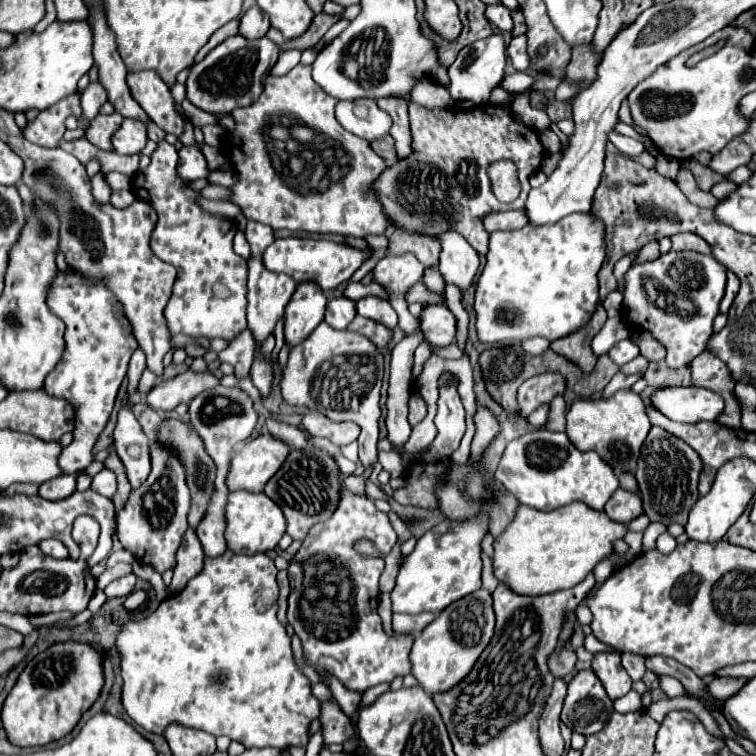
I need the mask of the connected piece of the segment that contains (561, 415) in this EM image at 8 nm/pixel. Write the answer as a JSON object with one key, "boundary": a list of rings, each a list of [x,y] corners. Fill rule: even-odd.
{"boundary":[[[556,396],[552,402],[550,402],[552,410],[550,410],[550,416],[548,416],[548,422],[544,424],[546,430],[552,430],[552,432],[564,432],[564,426],[566,426],[566,412],[564,412],[564,398],[562,396]]]}

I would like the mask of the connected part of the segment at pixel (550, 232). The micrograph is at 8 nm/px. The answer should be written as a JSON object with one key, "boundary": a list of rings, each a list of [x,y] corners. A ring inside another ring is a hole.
{"boundary":[[[576,212],[552,226],[524,226],[510,232],[492,232],[486,264],[476,282],[474,312],[476,334],[480,342],[500,340],[528,340],[528,338],[564,338],[584,328],[600,304],[598,294],[598,270],[606,260],[604,222],[592,212]]]}

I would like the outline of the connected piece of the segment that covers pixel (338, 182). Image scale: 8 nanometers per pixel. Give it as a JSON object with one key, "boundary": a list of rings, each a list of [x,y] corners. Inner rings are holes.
{"boundary":[[[298,64],[296,68],[292,68],[286,76],[268,76],[266,78],[266,84],[264,84],[264,90],[260,94],[260,98],[252,104],[252,106],[246,106],[246,108],[236,108],[232,112],[234,120],[236,120],[236,130],[228,136],[224,134],[222,138],[222,150],[226,152],[226,156],[230,156],[230,160],[234,162],[234,168],[240,176],[240,180],[232,186],[232,202],[236,202],[244,216],[248,220],[256,220],[256,222],[264,222],[272,228],[288,228],[288,230],[306,230],[306,232],[318,232],[318,234],[342,234],[342,236],[354,236],[354,238],[364,238],[368,234],[384,234],[386,228],[388,228],[388,216],[384,214],[384,208],[380,206],[380,200],[376,198],[376,190],[374,190],[374,182],[376,178],[388,168],[386,160],[380,158],[372,148],[370,148],[370,142],[364,142],[362,138],[356,138],[354,134],[348,134],[340,122],[336,122],[336,114],[334,114],[334,108],[336,108],[336,98],[332,98],[330,94],[326,94],[312,78],[312,72],[310,72],[310,66],[302,66]],[[296,128],[308,128],[312,130],[314,138],[310,142],[302,142],[298,140],[296,136]]]}

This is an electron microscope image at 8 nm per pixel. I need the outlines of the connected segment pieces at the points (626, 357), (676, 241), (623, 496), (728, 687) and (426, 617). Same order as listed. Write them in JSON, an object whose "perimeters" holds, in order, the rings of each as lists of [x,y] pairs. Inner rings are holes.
{"perimeters":[[[[620,340],[620,342],[614,344],[614,346],[610,348],[610,352],[608,352],[608,356],[612,358],[612,362],[616,362],[618,366],[624,366],[626,362],[634,360],[638,354],[640,354],[638,348],[636,348],[630,340]]],[[[680,232],[672,236],[672,250],[694,250],[700,254],[710,254],[710,246],[704,238],[690,234],[690,232]]],[[[618,488],[612,494],[612,498],[608,500],[608,504],[604,506],[604,512],[614,522],[628,524],[630,520],[634,520],[642,514],[642,500],[640,500],[638,494],[632,494],[632,492],[626,492],[626,490]]],[[[712,680],[710,684],[706,684],[706,692],[710,692],[710,696],[718,702],[724,702],[728,696],[732,696],[732,692],[736,694],[736,690],[740,690],[746,684],[746,680]]],[[[397,614],[392,615],[392,628],[396,633],[412,633],[418,634],[420,630],[424,630],[424,626],[428,626],[436,616],[434,614]]]]}

